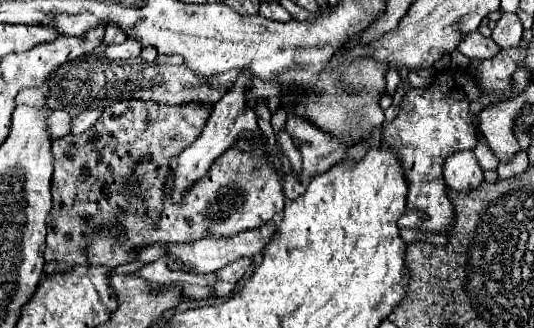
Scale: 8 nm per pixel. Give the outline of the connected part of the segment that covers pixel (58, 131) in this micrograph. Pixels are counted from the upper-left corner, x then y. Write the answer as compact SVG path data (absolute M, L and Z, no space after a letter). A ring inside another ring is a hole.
M52 111L50 117L48 117L48 133L50 133L50 139L62 137L68 131L70 131L70 115L64 113L64 111Z

